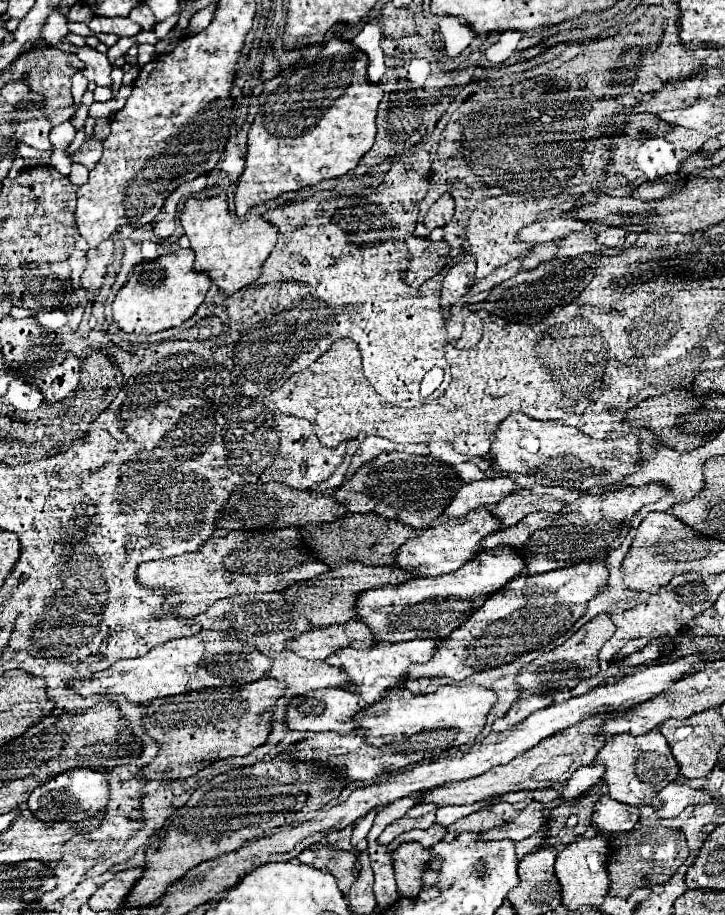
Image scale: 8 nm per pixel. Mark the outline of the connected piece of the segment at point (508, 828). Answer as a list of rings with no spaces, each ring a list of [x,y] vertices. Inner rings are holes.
[[[533,801],[519,813],[519,817],[515,821],[509,821],[503,827],[495,827],[495,829],[491,829],[487,833],[479,833],[479,837],[481,839],[489,839],[489,841],[491,839],[497,839],[497,841],[499,839],[523,841],[523,839],[531,837],[533,833],[537,833],[541,827],[545,827],[549,817],[551,815],[549,815],[547,807],[543,803]]]

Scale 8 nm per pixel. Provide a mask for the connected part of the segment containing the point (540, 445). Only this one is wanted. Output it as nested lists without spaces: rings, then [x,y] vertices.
[[[511,413],[497,429],[497,439],[491,445],[491,455],[493,469],[499,475],[533,475],[543,487],[559,485],[589,491],[617,485],[623,481],[623,477],[631,475],[633,467],[641,465],[639,447],[641,439],[637,435],[599,441],[563,423],[537,421],[523,413]]]

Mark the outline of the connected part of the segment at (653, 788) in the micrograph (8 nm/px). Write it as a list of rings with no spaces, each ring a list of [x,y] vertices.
[[[653,729],[637,737],[627,733],[611,737],[607,745],[597,753],[595,763],[605,765],[603,781],[609,787],[609,797],[635,807],[643,807],[643,805],[661,807],[663,803],[657,797],[657,793],[669,783],[673,783],[679,775],[679,765],[669,749],[667,739],[661,735],[659,729]]]

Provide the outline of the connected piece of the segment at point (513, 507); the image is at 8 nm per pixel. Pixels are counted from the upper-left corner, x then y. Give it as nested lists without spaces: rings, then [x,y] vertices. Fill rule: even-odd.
[[[525,489],[525,493],[513,493],[507,495],[497,507],[493,507],[495,515],[501,515],[503,527],[509,527],[509,523],[521,521],[525,515],[535,511],[549,511],[559,513],[565,507],[565,501],[553,497],[553,495],[535,495]]]

